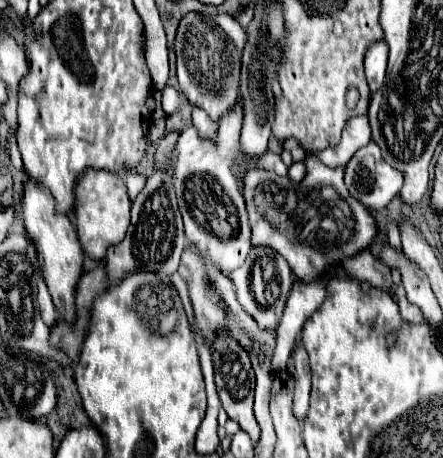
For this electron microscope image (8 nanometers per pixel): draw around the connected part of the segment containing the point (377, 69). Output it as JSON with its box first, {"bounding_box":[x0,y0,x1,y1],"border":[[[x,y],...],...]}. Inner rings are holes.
{"bounding_box":[364,43,388,91],"border":[[[372,43],[370,51],[366,51],[364,59],[364,71],[366,71],[366,81],[372,91],[380,89],[386,79],[386,61],[388,61],[388,47],[386,43]]]}

